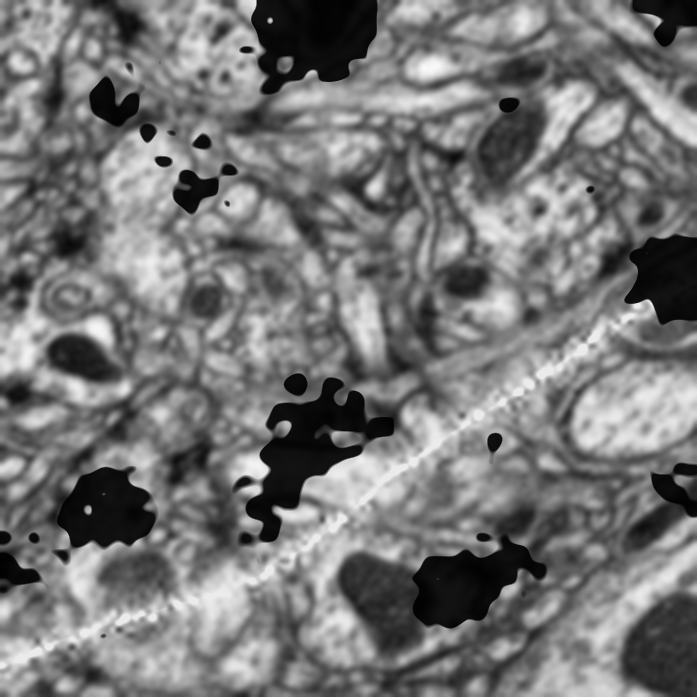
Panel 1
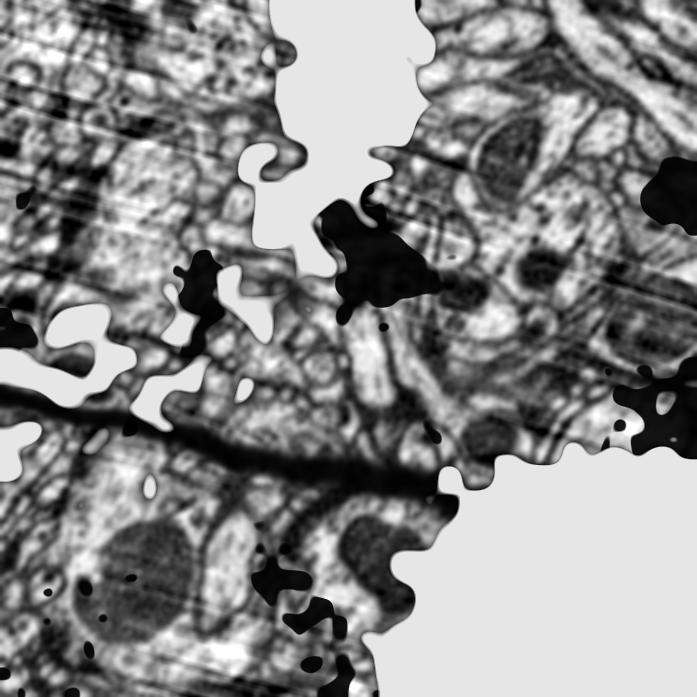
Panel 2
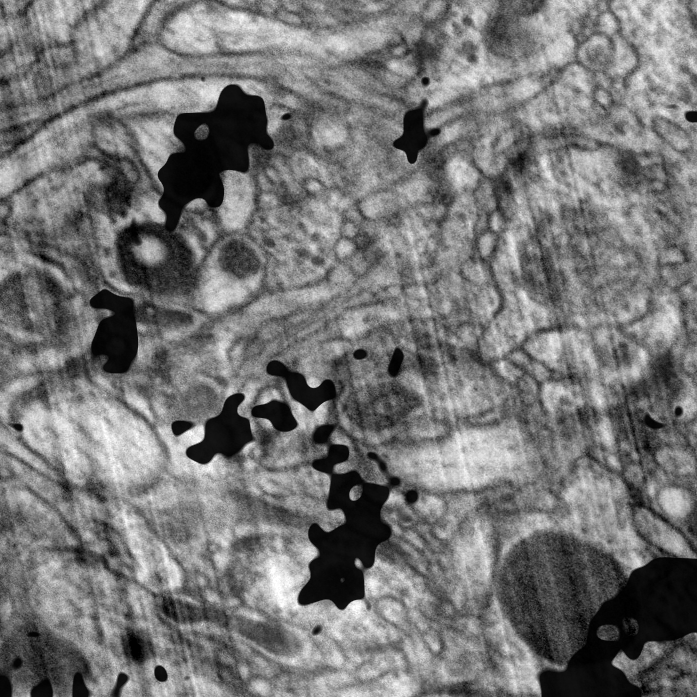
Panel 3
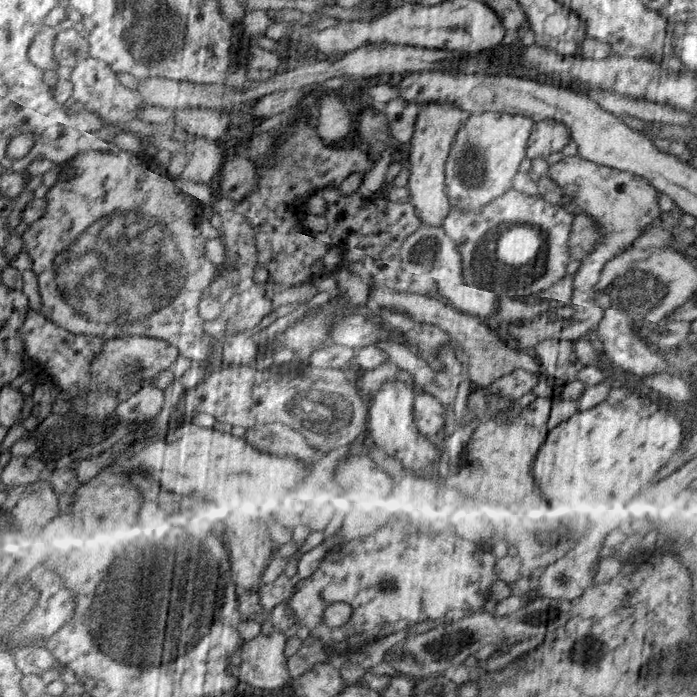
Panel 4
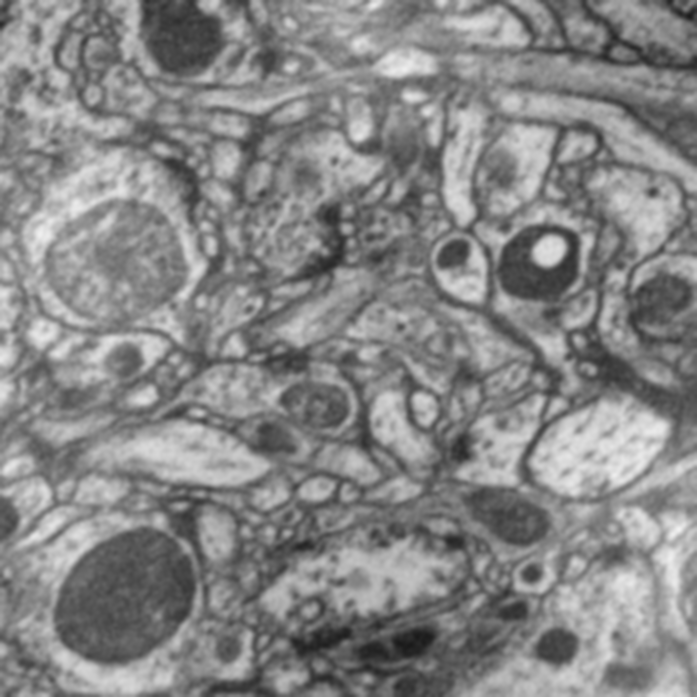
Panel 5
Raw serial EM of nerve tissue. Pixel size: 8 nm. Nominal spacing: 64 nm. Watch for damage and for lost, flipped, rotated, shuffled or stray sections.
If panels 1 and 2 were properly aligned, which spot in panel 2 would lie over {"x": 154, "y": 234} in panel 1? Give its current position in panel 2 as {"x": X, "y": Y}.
{"x": 158, "y": 247}

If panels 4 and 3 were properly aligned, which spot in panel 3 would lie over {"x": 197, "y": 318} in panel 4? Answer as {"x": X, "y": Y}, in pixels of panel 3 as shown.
{"x": 503, "y": 311}

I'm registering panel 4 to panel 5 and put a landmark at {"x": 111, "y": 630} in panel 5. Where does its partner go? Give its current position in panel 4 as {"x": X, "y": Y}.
{"x": 140, "y": 635}

